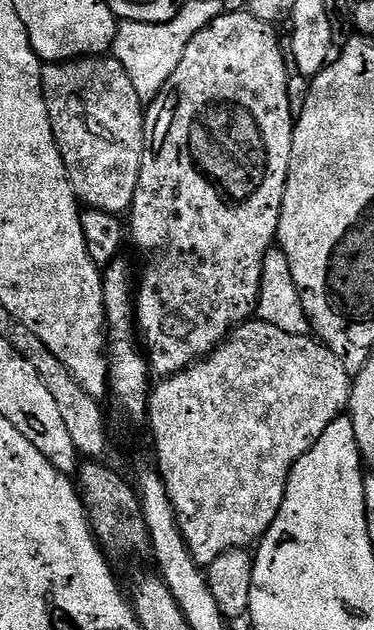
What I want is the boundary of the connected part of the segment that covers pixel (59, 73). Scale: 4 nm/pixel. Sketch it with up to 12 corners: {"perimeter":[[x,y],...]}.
{"perimeter":[[112,56],[41,68],[78,203],[124,215],[146,103]]}

